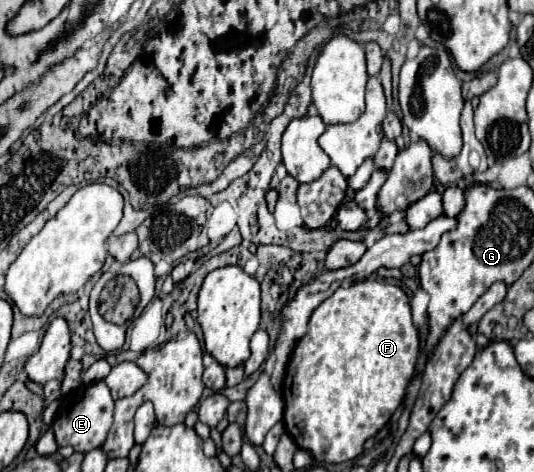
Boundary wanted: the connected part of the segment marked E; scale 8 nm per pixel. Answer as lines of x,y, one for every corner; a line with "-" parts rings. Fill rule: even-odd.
103,380
87,384
71,402
67,402
53,422
53,432
59,446
73,446
75,452
91,452
103,444
113,424
113,398

